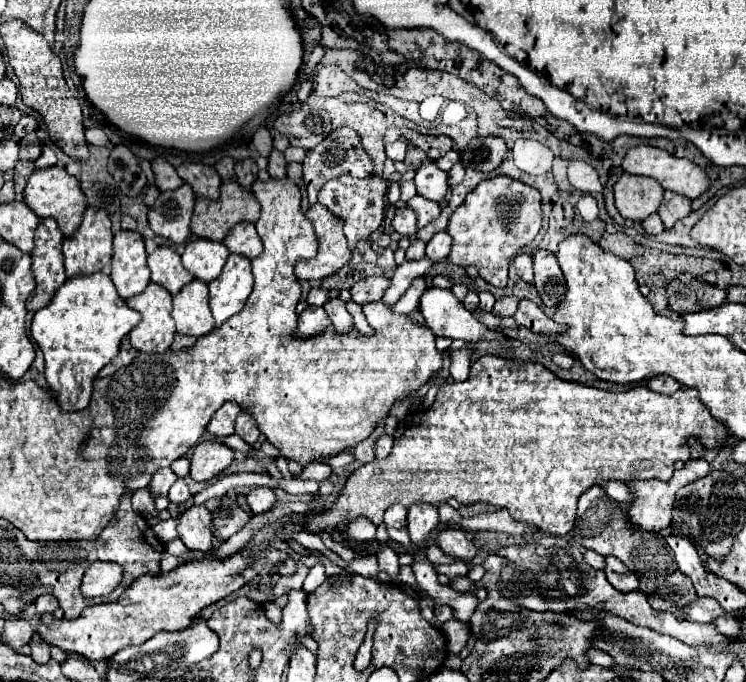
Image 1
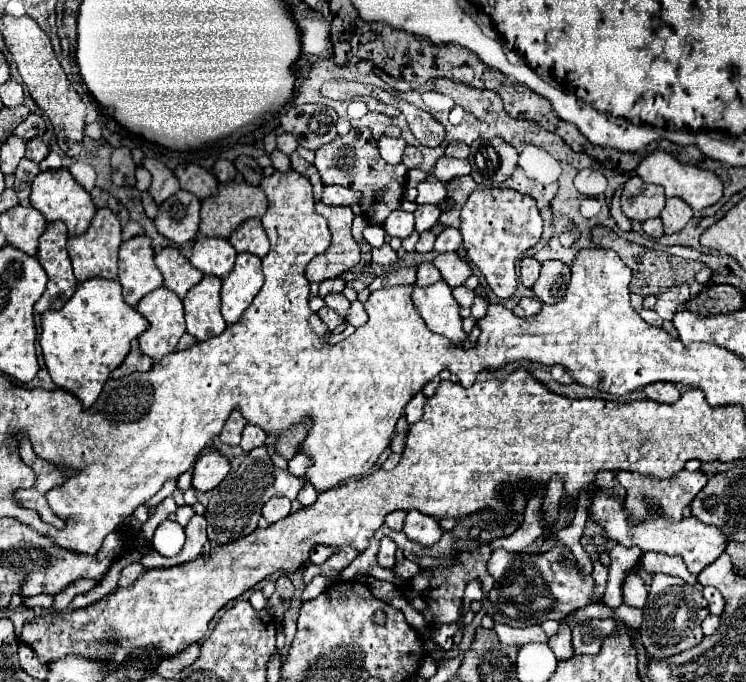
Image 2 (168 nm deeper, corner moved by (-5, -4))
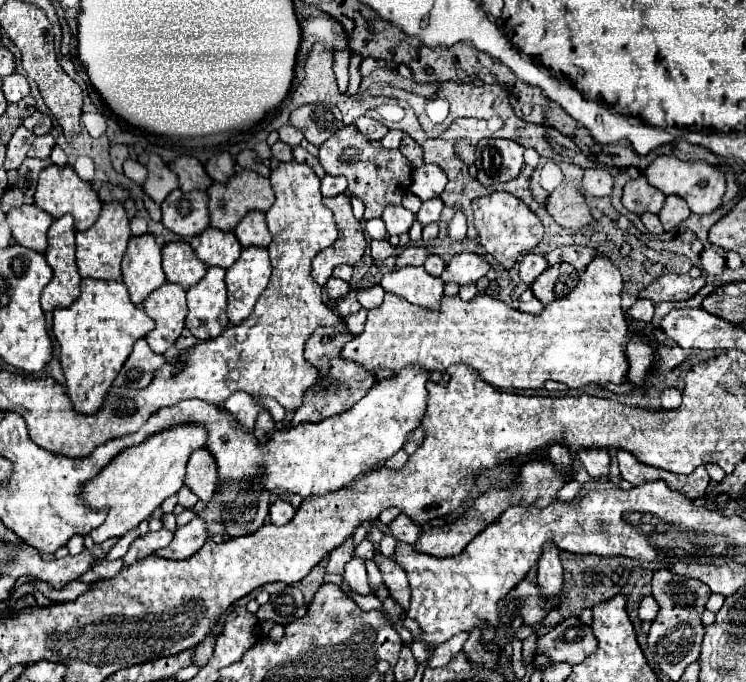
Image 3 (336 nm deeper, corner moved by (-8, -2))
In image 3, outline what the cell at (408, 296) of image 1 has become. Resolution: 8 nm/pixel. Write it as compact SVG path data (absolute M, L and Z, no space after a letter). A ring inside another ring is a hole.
M430 255L428 259L426 259L426 263L424 263L424 269L430 273L430 275L436 275L436 277L440 277L442 275L442 271L444 271L444 261L442 261L442 257L438 257L438 255Z

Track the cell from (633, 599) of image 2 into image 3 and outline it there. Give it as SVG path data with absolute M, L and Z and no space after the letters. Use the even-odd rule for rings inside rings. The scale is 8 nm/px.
M646 595L646 597L642 599L640 609L638 609L640 619L642 619L642 621L652 621L656 613L658 613L658 603L656 603L656 599L654 599L652 595Z

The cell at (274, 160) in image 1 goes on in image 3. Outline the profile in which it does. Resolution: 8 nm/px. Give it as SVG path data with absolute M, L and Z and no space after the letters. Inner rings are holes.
M278 141L278 143L272 145L272 155L278 161L292 161L292 149L286 143L282 143L282 141Z

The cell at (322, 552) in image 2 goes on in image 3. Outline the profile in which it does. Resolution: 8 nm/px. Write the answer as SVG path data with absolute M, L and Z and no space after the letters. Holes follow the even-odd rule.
M364 539L356 549L354 549L354 557L360 559L372 559L374 557L374 545L370 539Z

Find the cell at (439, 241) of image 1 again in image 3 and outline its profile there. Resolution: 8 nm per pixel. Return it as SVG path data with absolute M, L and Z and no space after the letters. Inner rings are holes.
M456 211L454 219L448 223L448 237L452 241L462 241L466 237L466 217L462 211Z

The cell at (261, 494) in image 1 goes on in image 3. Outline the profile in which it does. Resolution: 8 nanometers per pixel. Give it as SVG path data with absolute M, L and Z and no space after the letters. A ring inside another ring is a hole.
M274 501L270 505L270 519L274 525L286 525L294 517L296 509L286 501Z

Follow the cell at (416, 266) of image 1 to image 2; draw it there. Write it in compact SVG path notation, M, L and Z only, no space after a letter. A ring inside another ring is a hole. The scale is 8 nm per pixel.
M441 253L435 259L435 267L441 271L443 281L449 287L459 287L473 275L469 261L465 261L459 253Z

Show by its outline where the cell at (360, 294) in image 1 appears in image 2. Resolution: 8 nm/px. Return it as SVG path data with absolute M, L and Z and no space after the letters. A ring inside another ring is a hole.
M399 267L395 271L389 271L389 273L383 273L383 275L375 277L373 283L369 285L369 289L371 291L377 291L377 289L383 289L383 287L411 285L415 281L415 273L417 273L415 267Z

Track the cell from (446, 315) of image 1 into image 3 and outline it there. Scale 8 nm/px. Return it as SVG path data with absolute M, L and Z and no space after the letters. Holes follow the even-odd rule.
M402 267L398 271L390 271L382 277L380 285L390 293L408 299L410 303L428 307L432 311L438 311L444 297L444 281L426 273L424 267Z

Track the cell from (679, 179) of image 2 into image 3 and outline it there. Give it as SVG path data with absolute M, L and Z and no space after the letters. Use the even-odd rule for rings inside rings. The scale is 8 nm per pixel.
M660 155L646 167L648 183L664 191L664 195L678 195L682 197L692 213L704 215L712 213L722 205L722 197L726 191L724 185L724 173L720 173L716 167L704 163L704 161L680 161L674 155Z

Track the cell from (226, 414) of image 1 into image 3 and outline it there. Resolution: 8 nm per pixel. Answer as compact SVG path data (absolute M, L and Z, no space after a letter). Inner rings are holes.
M242 391L230 395L228 401L224 403L224 407L226 407L226 411L232 413L232 415L236 417L236 421L238 421L242 427L246 427L248 431L254 429L254 423L256 423L258 413L260 413L262 409L266 409L264 405L256 403L254 397L250 397L248 393L242 393Z

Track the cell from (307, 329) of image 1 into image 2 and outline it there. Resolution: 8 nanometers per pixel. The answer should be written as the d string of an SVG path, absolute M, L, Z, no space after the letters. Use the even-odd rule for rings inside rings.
M323 307L321 311L319 311L319 317L321 317L321 321L327 325L327 329L333 333L341 323L345 323L345 317L343 315L339 315L337 311L331 311L329 307Z

